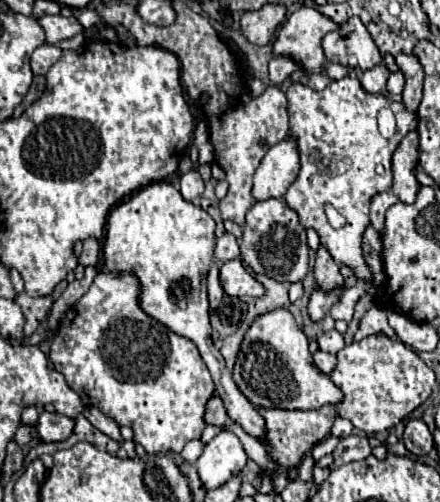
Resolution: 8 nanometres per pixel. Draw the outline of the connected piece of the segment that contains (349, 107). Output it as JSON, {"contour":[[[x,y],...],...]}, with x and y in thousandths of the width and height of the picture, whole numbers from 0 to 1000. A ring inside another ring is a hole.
{"contour":[[[805,147],[777,159],[750,163],[736,179],[709,179],[686,167],[659,167],[650,175],[659,255],[655,267],[677,283],[682,343],[677,355],[655,375],[645,398],[659,410],[691,454],[714,454],[727,482],[745,494],[759,522],[786,526],[809,538],[814,554],[841,558],[841,538],[823,514],[823,466],[841,442],[841,394],[891,371],[891,307],[905,283],[950,251],[950,231],[927,223],[914,203],[882,203],[868,187],[841,187],[823,179]],[[864,215],[891,215],[900,227],[900,267],[868,275],[855,247],[855,227]],[[750,402],[782,434],[786,450],[759,458],[736,426],[736,406]]]}

